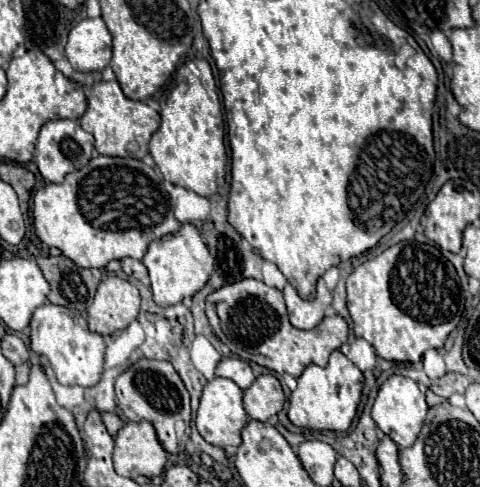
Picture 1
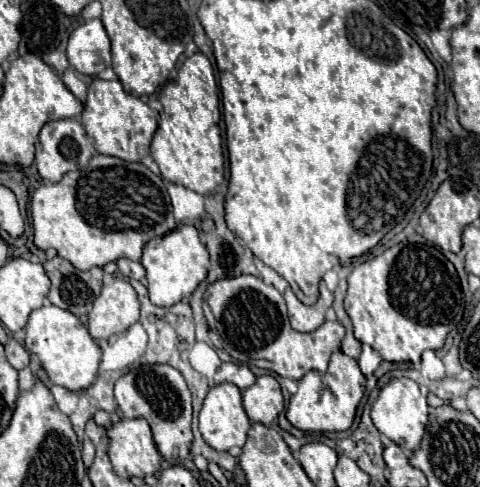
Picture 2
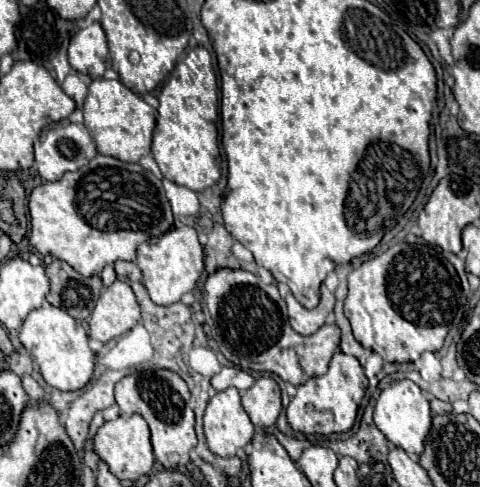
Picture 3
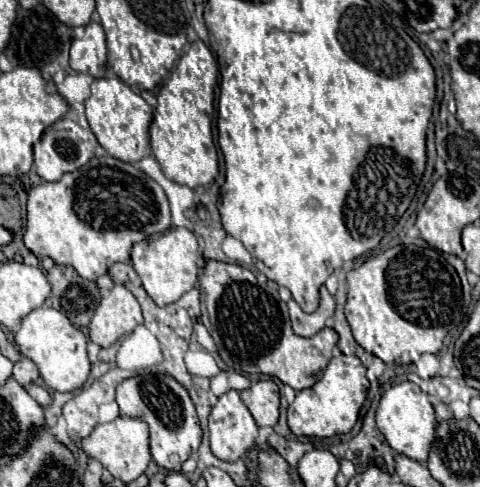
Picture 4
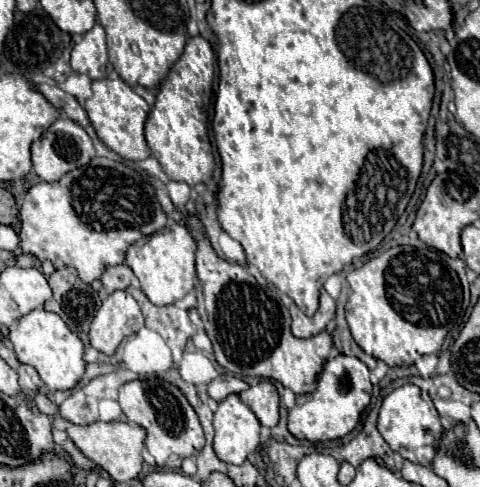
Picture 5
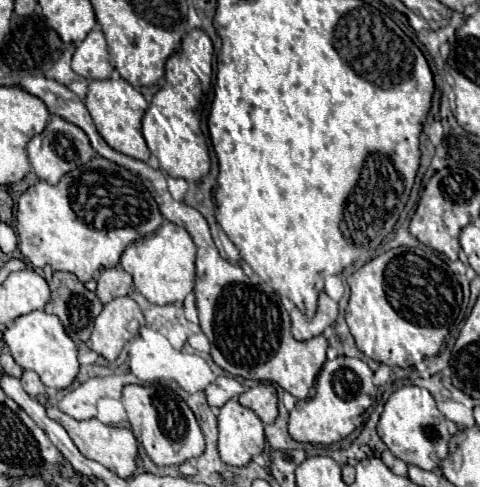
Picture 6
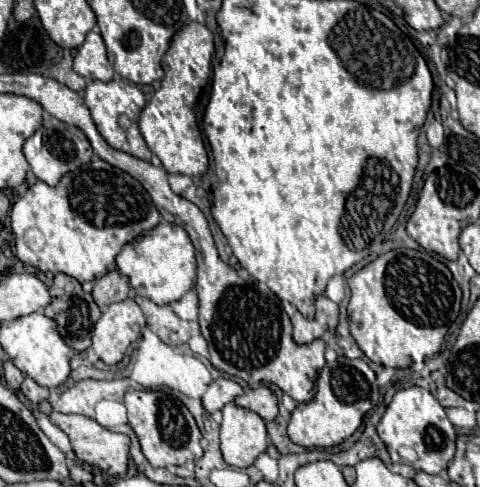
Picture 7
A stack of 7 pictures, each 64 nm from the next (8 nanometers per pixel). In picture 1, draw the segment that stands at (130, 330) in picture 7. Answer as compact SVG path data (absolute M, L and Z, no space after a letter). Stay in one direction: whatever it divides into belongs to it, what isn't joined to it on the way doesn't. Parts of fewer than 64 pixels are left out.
M120 276L104 278L88 308L88 328L102 336L124 330L140 310L138 288Z

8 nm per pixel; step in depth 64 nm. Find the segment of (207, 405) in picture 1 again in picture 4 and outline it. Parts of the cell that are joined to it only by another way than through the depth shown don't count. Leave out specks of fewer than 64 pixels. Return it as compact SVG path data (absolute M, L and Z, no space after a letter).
M236 390L218 396L208 416L210 448L220 460L242 458L258 436L258 426Z

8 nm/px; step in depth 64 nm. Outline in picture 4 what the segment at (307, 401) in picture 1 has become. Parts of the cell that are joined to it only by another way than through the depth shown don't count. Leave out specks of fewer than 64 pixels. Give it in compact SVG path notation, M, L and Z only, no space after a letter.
M338 354L330 360L322 378L312 386L296 394L294 402L288 406L288 426L296 436L316 436L330 438L336 434L346 434L358 420L358 412L366 400L368 378L366 368L356 356Z

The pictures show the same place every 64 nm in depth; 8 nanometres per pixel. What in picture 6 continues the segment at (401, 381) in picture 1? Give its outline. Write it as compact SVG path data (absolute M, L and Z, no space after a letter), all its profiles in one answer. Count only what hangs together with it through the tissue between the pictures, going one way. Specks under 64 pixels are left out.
M402 386L384 404L384 412L378 420L378 434L392 454L406 464L420 466L424 470L436 470L438 462L448 456L450 432L444 414L436 408L432 394L426 388Z

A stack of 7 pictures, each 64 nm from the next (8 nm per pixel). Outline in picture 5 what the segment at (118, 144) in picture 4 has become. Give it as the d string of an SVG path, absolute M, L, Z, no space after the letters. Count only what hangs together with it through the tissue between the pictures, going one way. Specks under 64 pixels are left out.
M102 78L92 82L92 96L86 100L84 110L88 112L90 124L96 130L98 138L120 158L124 160L144 160L150 156L150 148L144 138L144 122L150 114L150 106L142 96L138 96L124 80Z

